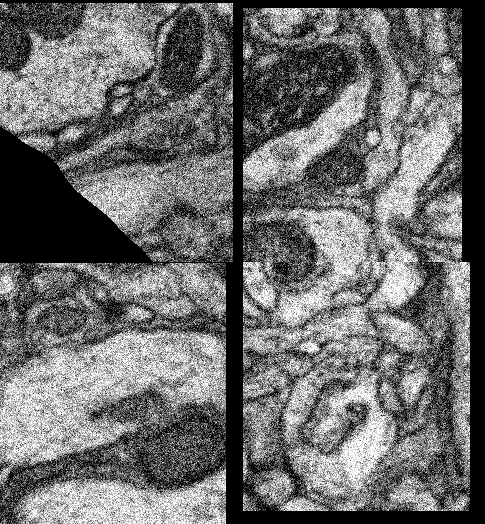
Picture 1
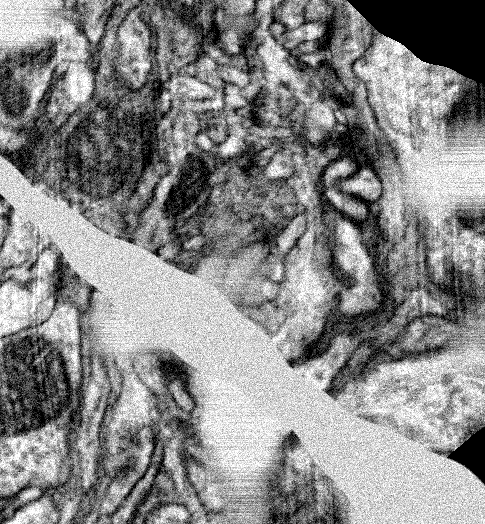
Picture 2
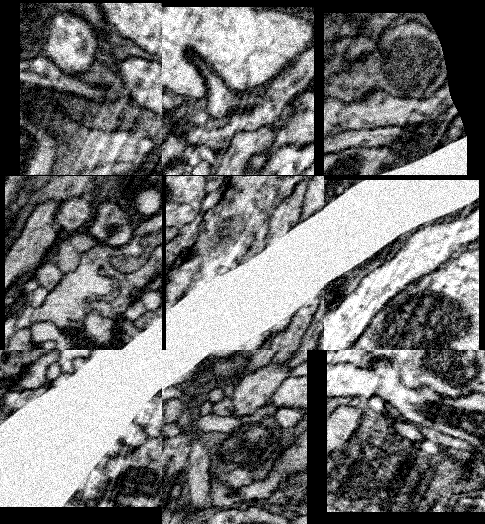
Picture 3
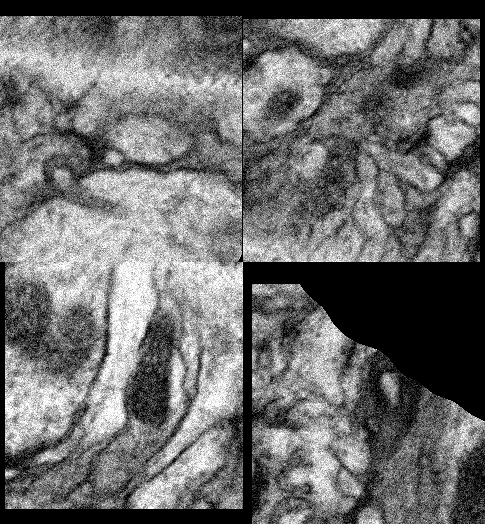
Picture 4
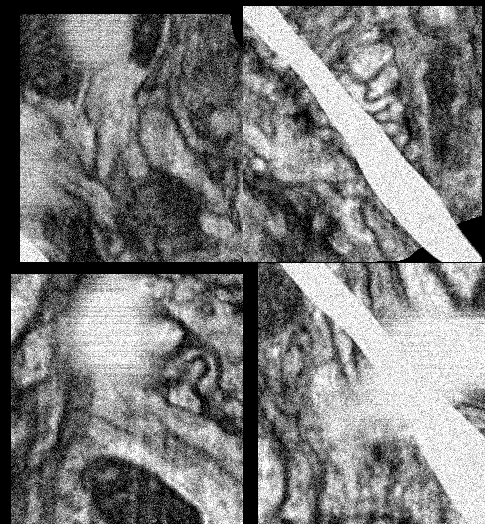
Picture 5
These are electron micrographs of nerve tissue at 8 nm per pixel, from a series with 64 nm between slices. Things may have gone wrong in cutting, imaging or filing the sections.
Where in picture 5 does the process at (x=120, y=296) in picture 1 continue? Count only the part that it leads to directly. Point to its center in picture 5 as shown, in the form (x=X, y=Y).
(x=32, y=361)

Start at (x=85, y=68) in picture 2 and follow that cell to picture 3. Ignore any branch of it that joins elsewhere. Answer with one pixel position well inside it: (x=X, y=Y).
(x=240, y=477)

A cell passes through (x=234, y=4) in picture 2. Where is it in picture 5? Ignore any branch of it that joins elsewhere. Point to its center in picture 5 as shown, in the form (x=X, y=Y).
(x=412, y=150)

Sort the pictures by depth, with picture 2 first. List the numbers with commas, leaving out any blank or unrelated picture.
2, 5, 3, 4, 1

